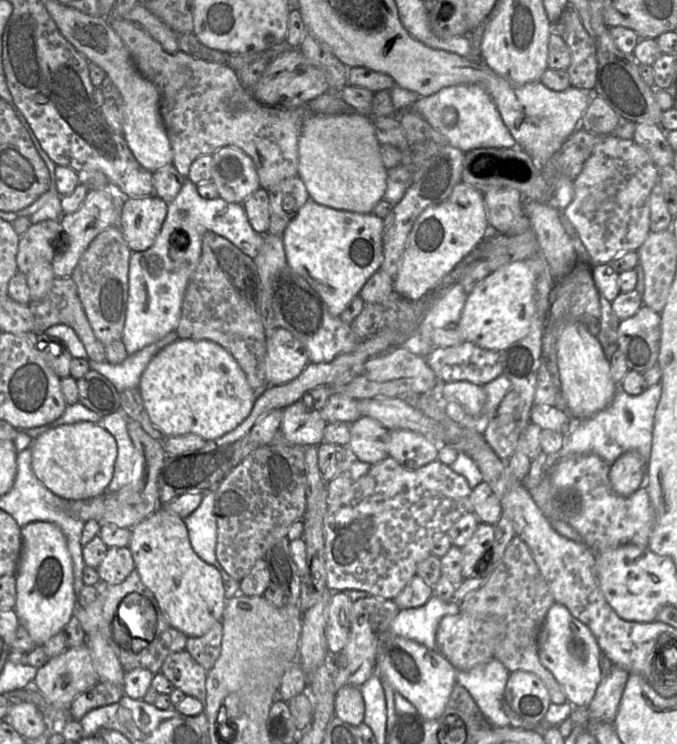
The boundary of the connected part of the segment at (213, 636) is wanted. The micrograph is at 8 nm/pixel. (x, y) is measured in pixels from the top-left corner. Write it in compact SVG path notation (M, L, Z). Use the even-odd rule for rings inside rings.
M217 621L205 635L187 639L186 650L207 672L220 656L222 634L221 621Z

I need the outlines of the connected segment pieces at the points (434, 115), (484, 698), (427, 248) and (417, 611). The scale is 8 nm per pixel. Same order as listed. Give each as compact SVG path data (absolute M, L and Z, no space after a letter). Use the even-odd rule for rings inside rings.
M478 85L444 87L432 95L419 97L405 110L420 114L434 129L446 137L449 145L464 153L478 148L512 148L519 145L505 125L492 98ZM447 107L455 108L458 113L458 122L452 128L445 126L442 121L442 113Z
M495 657L471 670L456 669L456 681L463 685L485 717L499 727L510 726L503 710L505 685L510 672Z
M458 183L450 196L440 204L428 206L416 219L407 238L401 265L394 278L394 292L411 301L425 299L440 288L444 277L486 237L489 226L482 192L474 187Z
M433 595L421 607L400 609L387 630L423 644L431 650L438 650L436 633L439 623L444 616L460 612L459 607L459 602L445 602Z

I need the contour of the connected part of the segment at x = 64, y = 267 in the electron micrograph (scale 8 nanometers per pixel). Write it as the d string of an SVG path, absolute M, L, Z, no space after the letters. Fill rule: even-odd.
M89 190L80 208L69 214L63 214L60 225L63 229L55 243L55 256L52 269L56 278L70 277L79 262L81 255L88 248L92 240L110 226L118 223L118 214L111 196L105 190Z

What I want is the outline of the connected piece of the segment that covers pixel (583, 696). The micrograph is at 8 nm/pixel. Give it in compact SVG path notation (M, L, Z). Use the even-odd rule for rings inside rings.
M555 602L547 612L538 635L539 658L563 688L573 707L588 707L602 680L601 650L587 625L573 616L562 604Z

